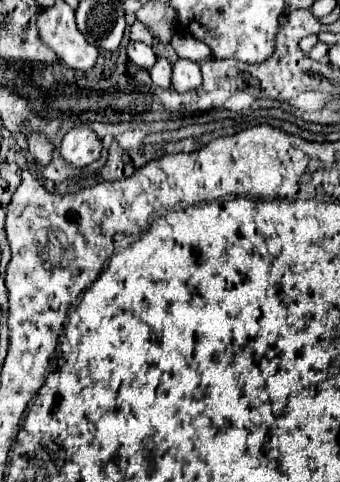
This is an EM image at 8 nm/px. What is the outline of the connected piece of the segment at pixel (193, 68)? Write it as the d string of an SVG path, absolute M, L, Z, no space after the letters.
M180 58L172 70L172 88L176 92L188 92L188 90L196 90L200 84L202 84L202 74L198 64Z

